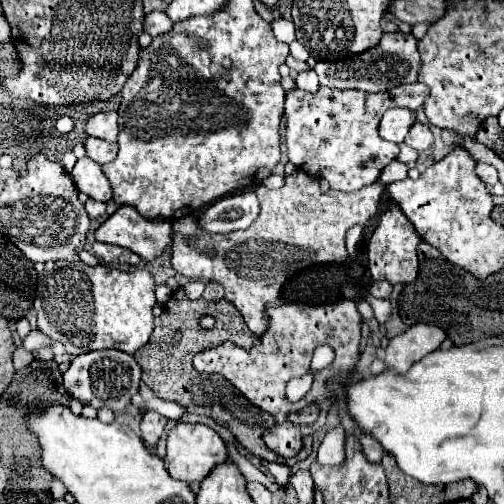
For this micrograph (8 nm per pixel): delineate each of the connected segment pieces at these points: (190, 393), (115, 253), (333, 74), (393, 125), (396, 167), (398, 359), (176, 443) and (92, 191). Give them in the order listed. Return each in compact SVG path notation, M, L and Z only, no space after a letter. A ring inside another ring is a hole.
M178 289L168 303L164 305L164 311L160 317L156 317L156 327L150 337L150 341L134 353L134 359L142 367L142 381L160 397L168 401L176 401L188 409L188 413L198 413L212 417L216 423L226 427L238 443L242 443L250 453L258 455L264 461L276 461L284 463L280 455L270 451L266 443L262 441L264 429L274 425L274 417L270 417L266 411L254 407L228 379L222 377L206 377L194 369L190 363L192 357L198 351L204 351L208 347L222 345L224 341L232 341L240 347L252 347L256 343L256 335L246 327L240 311L226 299L220 303L208 303L204 299L192 301L186 299L184 291ZM212 315L216 319L216 325L212 329L200 327L200 317ZM176 331L182 335L180 341L174 341Z
M94 243L94 255L98 259L102 259L106 265L130 265L130 267L136 267L142 263L142 259L132 253L130 249L122 249L122 247L116 247L116 245L108 245L108 243Z
M402 31L398 33L384 33L382 41L376 49L364 51L360 55L354 55L346 61L330 61L324 65L322 61L316 63L314 71L318 73L318 79L326 87L336 87L336 89L362 89L370 93L380 93L388 91L390 87L404 85L404 83L416 83L418 81L418 71L420 71L420 53L416 49L416 39L412 35L406 35Z
M394 107L394 109L386 111L380 121L380 137L400 145L414 123L416 123L416 113L412 109Z
M394 161L388 167L384 167L384 171L382 171L378 181L388 185L392 181L400 181L400 179L406 179L406 177L408 177L408 167L404 163L400 163L400 161Z
M424 323L412 325L408 331L390 339L390 343L386 347L384 365L402 375L416 361L420 361L422 357L426 357L428 353L438 349L444 339L446 339L446 333L440 327L424 325Z
M178 421L166 439L168 451L166 451L166 465L168 465L168 473L174 479L192 483L192 481L202 481L218 463L222 463L228 455L224 441L220 439L220 435L204 425L204 423L182 423Z
M90 157L78 159L70 175L72 175L80 193L86 193L96 201L110 201L112 199L110 181L102 173L102 167L96 161L92 161Z

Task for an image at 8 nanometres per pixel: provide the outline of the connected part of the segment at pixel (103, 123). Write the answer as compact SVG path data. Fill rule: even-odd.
M106 111L90 117L86 125L86 133L90 137L98 137L104 141L116 141L118 135L118 113L116 111Z

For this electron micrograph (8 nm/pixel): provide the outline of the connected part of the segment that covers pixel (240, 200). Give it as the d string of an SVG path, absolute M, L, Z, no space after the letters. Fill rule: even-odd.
M254 189L222 197L212 203L198 219L200 227L208 233L232 233L246 229L260 215L260 203Z

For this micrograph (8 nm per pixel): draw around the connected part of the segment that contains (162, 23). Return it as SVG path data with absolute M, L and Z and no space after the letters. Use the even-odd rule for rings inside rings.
M152 11L152 13L148 13L146 19L144 19L144 31L150 33L152 37L170 31L172 25L174 25L174 23L170 23L170 17L168 17L164 11Z

